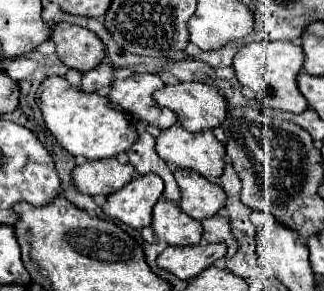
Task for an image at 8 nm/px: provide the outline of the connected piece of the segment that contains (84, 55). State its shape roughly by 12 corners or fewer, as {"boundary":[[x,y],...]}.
{"boundary":[[55,24],[51,40],[69,68],[87,72],[107,56],[95,32]]}

